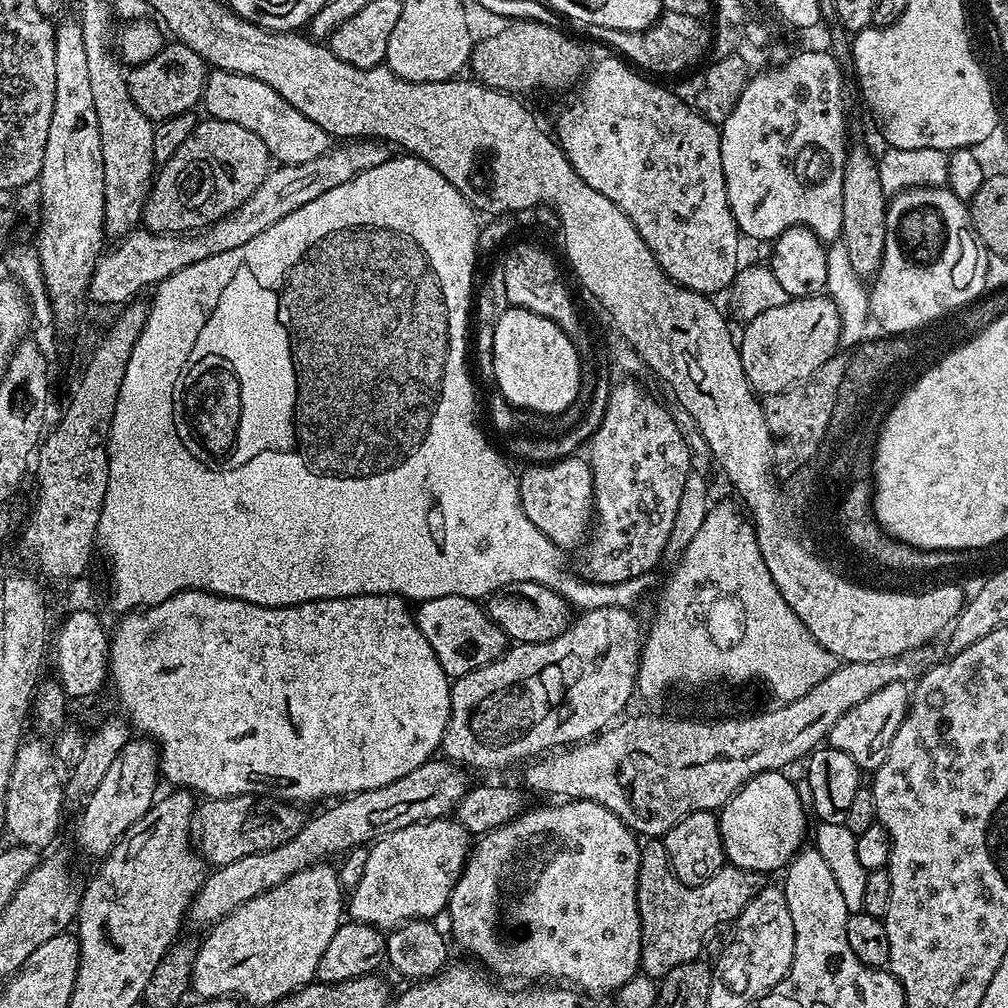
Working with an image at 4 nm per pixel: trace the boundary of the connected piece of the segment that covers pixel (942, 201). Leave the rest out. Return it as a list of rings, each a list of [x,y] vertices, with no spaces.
[[[943,186],[907,188],[895,193],[887,201],[887,205],[886,244],[881,266],[871,281],[869,295],[870,316],[875,323],[876,320],[880,323],[881,333],[912,334],[935,325],[941,318],[972,304],[985,294],[989,287],[990,253],[976,235],[972,214],[965,201],[959,200],[947,186]]]

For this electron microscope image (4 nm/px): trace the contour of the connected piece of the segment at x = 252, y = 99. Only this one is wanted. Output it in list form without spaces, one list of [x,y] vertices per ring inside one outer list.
[[[221,68],[209,71],[204,83],[202,108],[208,111],[205,113],[213,120],[238,122],[238,126],[254,130],[254,134],[266,142],[269,157],[280,164],[310,162],[310,158],[318,158],[330,147],[330,137],[322,126],[310,122],[302,110],[294,110],[294,106],[290,106],[282,94],[270,90],[266,82],[258,82],[258,78],[234,74]]]

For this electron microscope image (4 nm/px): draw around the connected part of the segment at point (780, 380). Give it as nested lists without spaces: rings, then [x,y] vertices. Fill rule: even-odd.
[[[827,294],[789,298],[774,310],[762,310],[743,328],[744,333],[738,336],[742,370],[753,392],[764,396],[801,384],[841,347],[838,306]]]

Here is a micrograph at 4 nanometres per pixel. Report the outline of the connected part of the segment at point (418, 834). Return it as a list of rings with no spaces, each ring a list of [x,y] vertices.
[[[452,818],[420,820],[402,830],[379,837],[368,848],[369,858],[361,881],[351,889],[346,900],[346,912],[357,924],[373,924],[381,930],[391,930],[405,920],[436,918],[448,907],[448,899],[468,861],[470,834]]]

